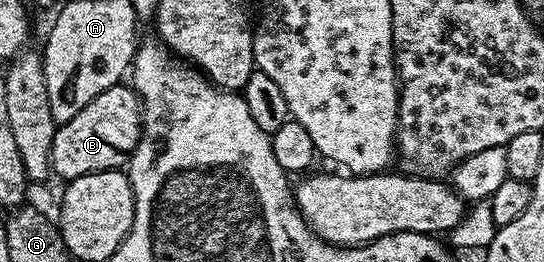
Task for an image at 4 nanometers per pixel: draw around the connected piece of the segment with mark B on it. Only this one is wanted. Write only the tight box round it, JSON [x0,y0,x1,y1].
[51,82,141,182]

